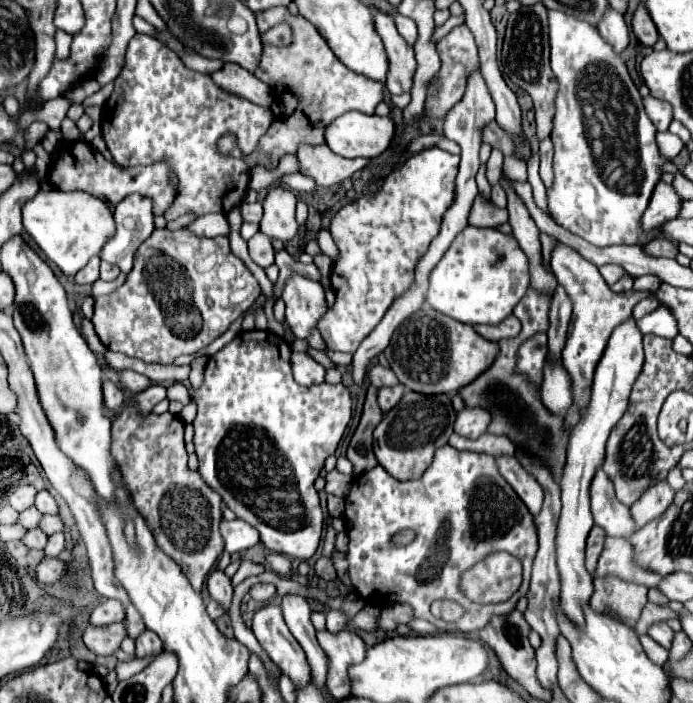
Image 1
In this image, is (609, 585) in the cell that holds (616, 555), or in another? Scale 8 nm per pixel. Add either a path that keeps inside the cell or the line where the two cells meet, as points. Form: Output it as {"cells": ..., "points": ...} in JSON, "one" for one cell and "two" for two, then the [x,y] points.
{"cells":"two","points":[[594,576],[605,576],[613,574],[617,577],[620,577],[621,579],[624,579],[625,581],[634,581],[635,583],[646,585],[649,588]]}

